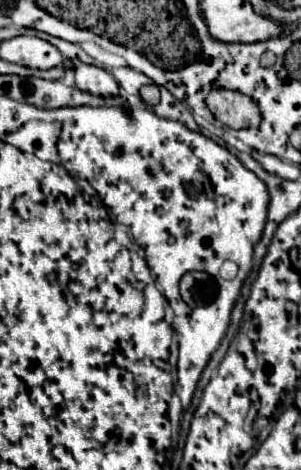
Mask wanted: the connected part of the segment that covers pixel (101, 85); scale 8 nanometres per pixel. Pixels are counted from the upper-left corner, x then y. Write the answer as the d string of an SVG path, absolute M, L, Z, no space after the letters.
M79 62L75 64L73 74L75 74L75 84L79 90L95 92L97 96L119 94L119 84L115 84L115 78L105 68Z

